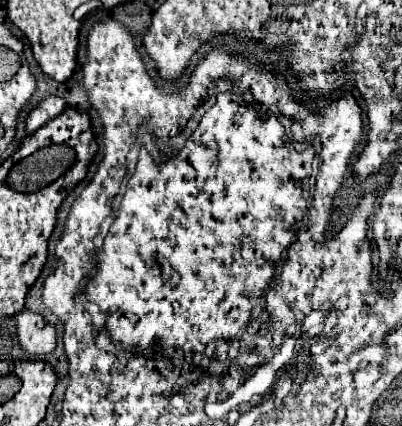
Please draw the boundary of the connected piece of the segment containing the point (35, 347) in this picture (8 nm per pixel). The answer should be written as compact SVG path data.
M22 310L18 316L18 340L22 344L22 348L30 354L50 354L54 348L56 348L56 326L54 324L48 324L46 328L38 328L36 322L40 320L40 314L38 312L32 312L32 310Z

